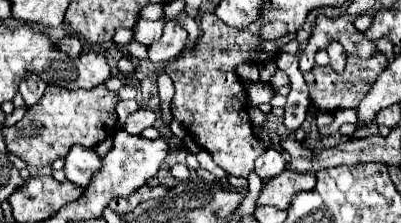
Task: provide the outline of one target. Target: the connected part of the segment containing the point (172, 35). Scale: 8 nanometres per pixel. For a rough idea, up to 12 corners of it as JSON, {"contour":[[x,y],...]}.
{"contour":[[168,21],[148,47],[152,63],[172,61],[186,49],[186,29]]}

